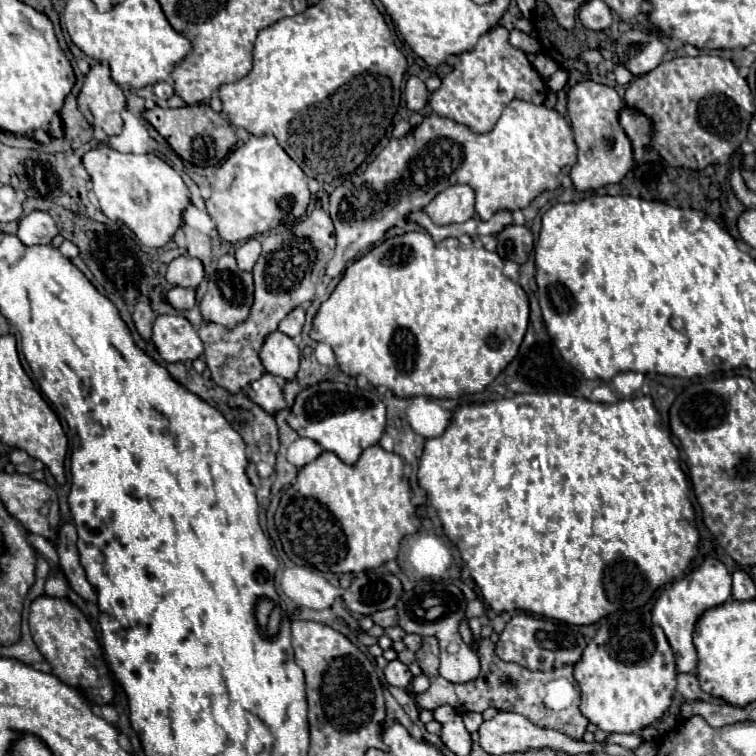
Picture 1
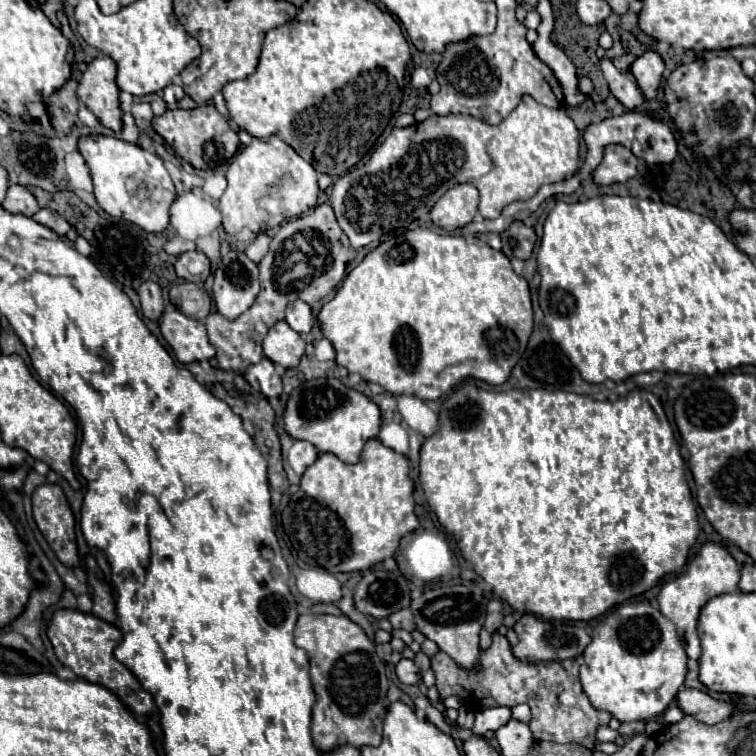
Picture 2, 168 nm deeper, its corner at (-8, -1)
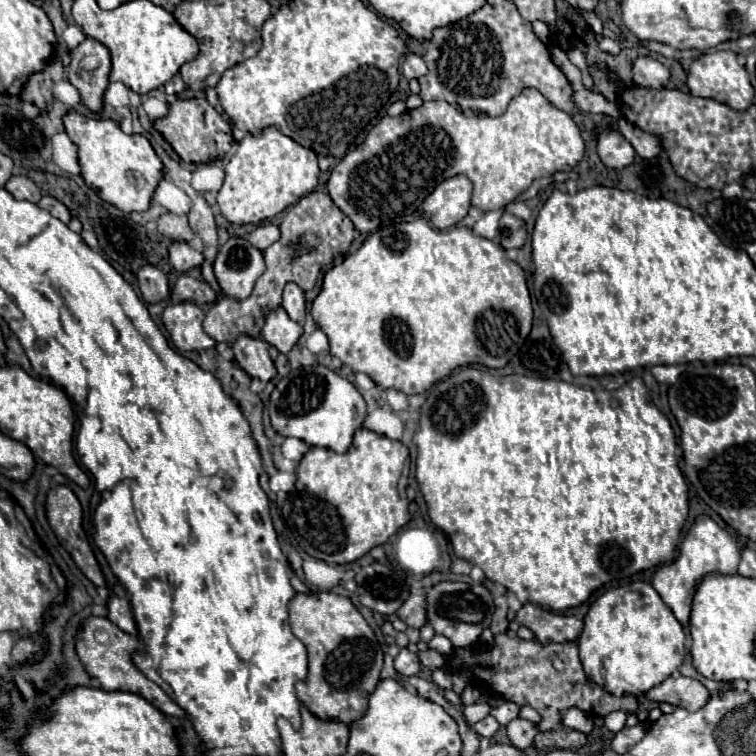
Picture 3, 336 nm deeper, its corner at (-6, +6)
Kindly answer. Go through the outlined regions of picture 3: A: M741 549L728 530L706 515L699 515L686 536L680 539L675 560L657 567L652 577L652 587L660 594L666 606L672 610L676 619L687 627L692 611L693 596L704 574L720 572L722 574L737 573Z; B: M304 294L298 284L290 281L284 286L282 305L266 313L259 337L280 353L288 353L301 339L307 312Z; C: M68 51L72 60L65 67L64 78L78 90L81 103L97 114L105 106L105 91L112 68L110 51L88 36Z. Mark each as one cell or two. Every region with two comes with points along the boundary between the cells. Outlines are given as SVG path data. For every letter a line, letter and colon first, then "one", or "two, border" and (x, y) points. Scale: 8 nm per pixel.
A: one
B: two, border (281, 305), (292, 319), (302, 325)
C: one

